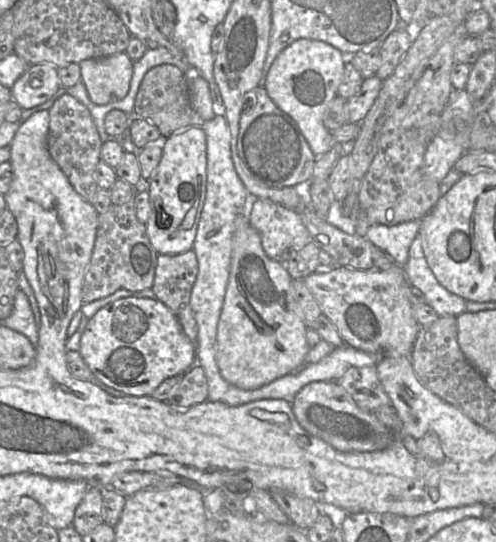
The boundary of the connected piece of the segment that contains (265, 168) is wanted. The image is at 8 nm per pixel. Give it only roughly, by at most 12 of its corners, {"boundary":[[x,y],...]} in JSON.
{"boundary":[[255,87],[237,150],[258,184],[310,183],[318,157],[288,114]]}

